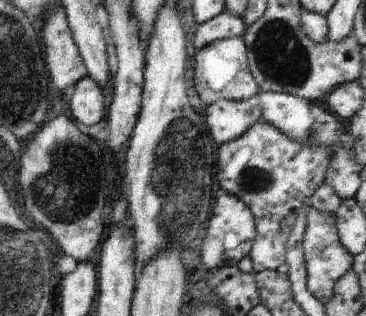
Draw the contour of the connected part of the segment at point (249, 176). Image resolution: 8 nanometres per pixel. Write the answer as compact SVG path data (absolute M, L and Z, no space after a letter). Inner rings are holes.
M264 119L256 121L240 139L218 146L217 180L222 191L236 195L255 219L256 238L249 253L254 274L285 268L290 227L295 223L302 203L325 183L334 151L332 146L315 144L310 138L291 139Z

